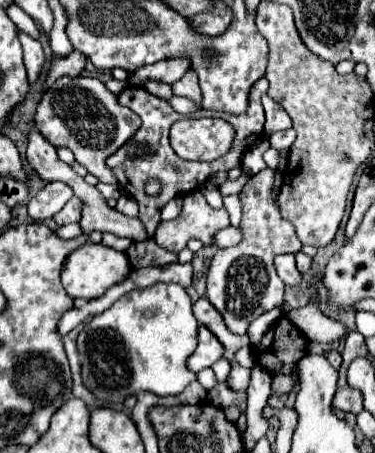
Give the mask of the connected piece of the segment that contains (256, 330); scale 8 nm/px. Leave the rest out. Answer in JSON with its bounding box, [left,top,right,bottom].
[247,306,283,342]

